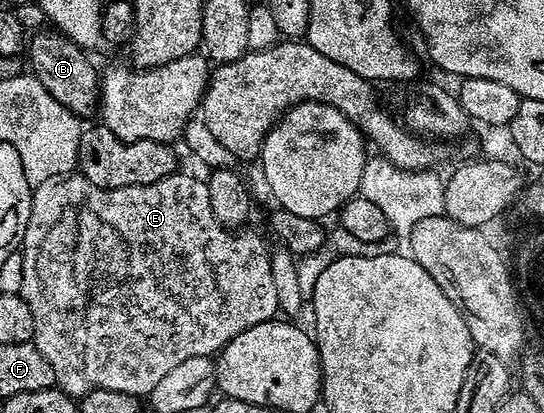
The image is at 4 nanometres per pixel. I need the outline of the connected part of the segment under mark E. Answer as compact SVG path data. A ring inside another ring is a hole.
M81 172L52 176L44 184L33 187L34 199L32 212L28 216L28 228L22 237L20 251L23 256L22 299L32 308L34 317L33 344L35 348L52 364L52 372L57 389L71 396L81 396L96 388L112 388L112 392L128 392L139 396L149 396L152 388L176 364L192 360L192 356L217 355L222 347L227 346L240 332L252 328L261 322L269 322L279 313L276 298L275 281L272 280L271 247L250 228L243 229L233 238L231 231L216 220L212 212L212 200L208 200L208 188L200 177L175 172L156 184L143 186L125 186L115 190L105 190Z

